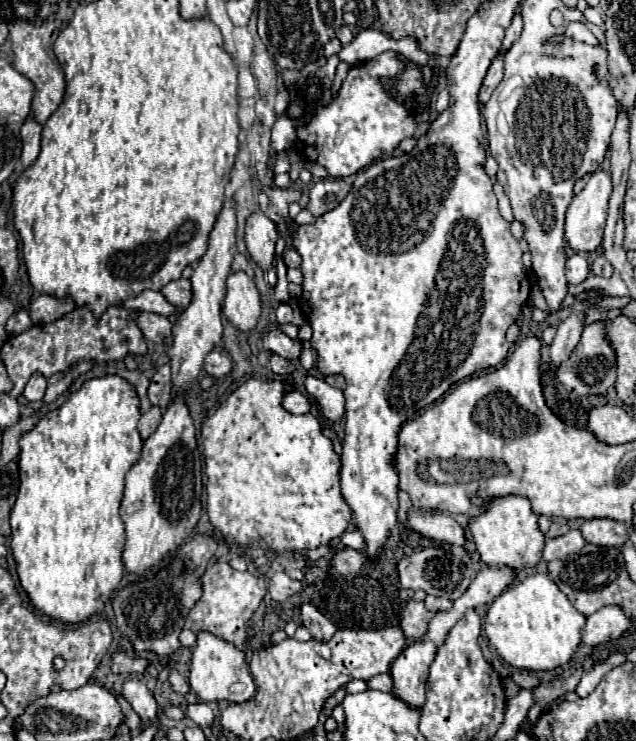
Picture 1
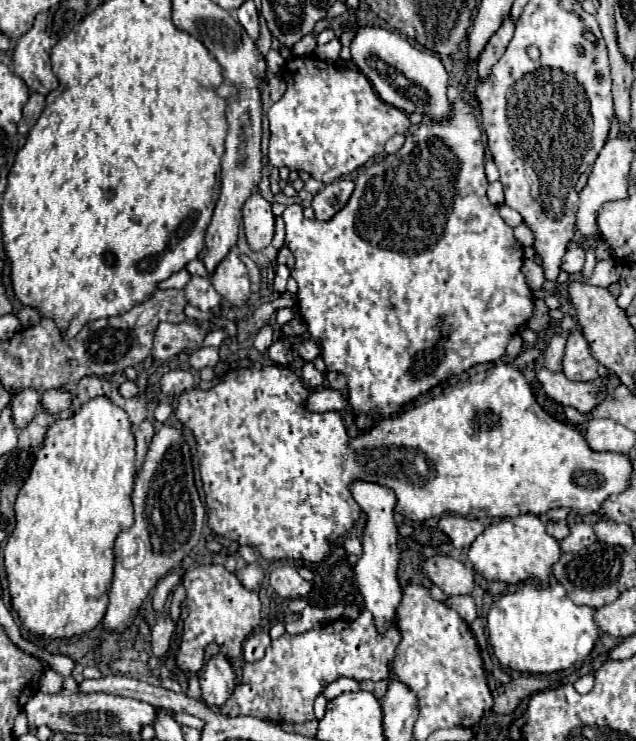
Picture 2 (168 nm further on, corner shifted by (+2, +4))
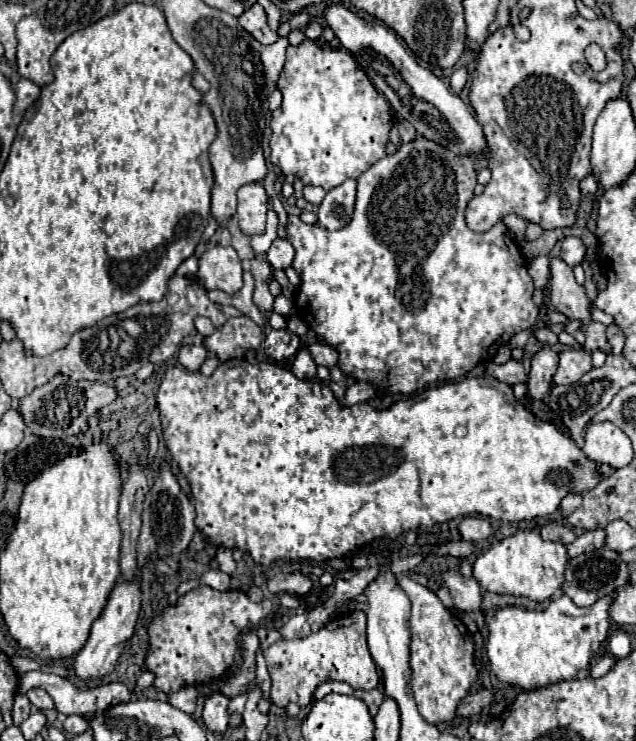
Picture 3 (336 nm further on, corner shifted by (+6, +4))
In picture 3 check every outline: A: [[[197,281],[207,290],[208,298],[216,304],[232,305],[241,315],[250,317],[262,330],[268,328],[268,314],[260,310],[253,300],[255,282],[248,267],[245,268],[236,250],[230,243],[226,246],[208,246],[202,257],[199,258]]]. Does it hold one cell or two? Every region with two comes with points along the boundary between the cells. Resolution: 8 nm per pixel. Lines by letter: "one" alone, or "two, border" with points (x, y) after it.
A: two, border (244, 267), (242, 271), (242, 285), (234, 293), (227, 293), (219, 289), (207, 291)

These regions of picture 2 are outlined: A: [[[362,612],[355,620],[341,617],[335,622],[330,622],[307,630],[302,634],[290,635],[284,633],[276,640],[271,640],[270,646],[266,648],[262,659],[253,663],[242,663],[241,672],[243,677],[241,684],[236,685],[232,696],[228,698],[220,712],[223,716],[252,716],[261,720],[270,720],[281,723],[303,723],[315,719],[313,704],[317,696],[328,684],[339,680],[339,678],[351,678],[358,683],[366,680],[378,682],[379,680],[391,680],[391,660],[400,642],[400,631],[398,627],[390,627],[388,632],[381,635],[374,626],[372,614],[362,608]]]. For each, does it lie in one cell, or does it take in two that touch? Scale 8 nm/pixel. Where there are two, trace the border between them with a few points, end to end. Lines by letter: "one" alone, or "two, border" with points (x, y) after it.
A: one

